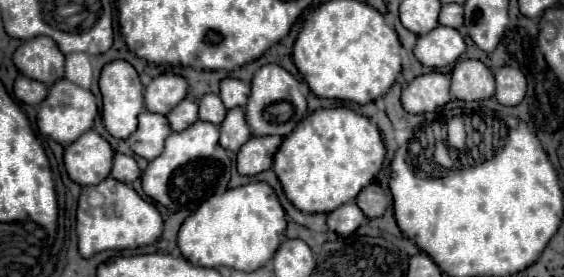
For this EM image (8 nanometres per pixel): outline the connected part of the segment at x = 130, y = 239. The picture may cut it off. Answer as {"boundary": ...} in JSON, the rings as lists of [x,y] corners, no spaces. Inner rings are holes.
{"boundary":[[[105,178],[97,186],[85,186],[79,198],[77,208],[77,236],[79,236],[79,254],[83,258],[91,258],[97,252],[103,250],[125,250],[125,248],[137,248],[155,242],[163,232],[163,218],[159,210],[143,200],[129,184],[117,182],[115,178]],[[91,190],[97,190],[105,196],[105,204],[99,208],[93,208],[87,204],[87,194]]]}

